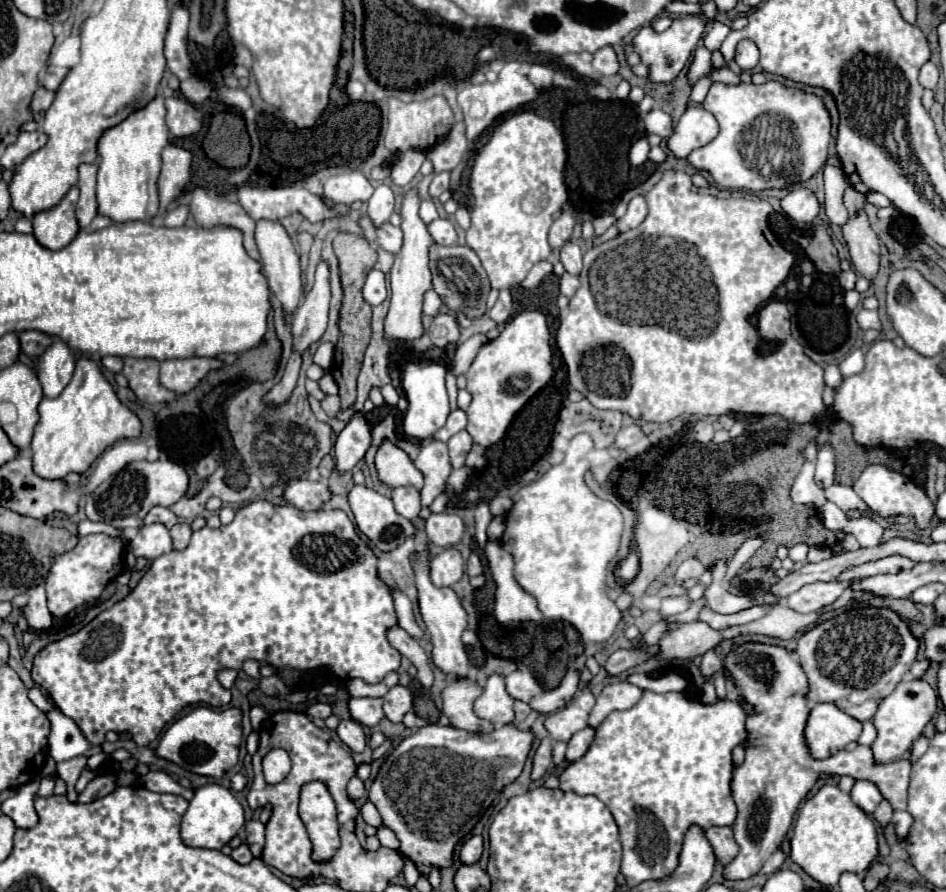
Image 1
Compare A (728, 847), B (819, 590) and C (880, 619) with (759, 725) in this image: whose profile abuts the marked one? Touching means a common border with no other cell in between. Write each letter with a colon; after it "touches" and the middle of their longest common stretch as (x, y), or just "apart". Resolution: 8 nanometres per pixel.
A: touches (736, 844)
B: apart
C: touches (805, 675)

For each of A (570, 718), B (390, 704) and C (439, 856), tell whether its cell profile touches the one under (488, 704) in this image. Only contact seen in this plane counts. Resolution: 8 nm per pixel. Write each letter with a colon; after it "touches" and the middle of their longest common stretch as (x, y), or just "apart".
A: apart
B: apart
C: touches (504, 724)

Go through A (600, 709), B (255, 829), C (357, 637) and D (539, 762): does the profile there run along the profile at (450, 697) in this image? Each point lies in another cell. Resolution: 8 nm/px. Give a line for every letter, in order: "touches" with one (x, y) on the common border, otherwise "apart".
A: apart
B: apart
C: apart
D: apart

